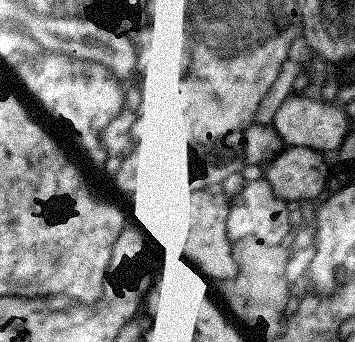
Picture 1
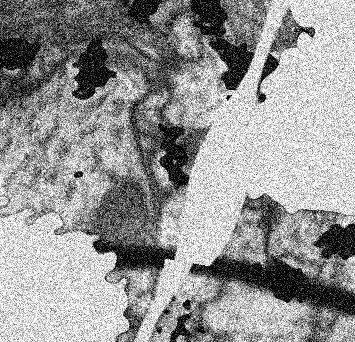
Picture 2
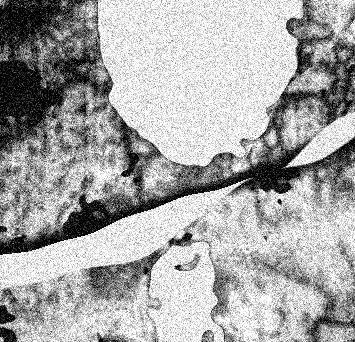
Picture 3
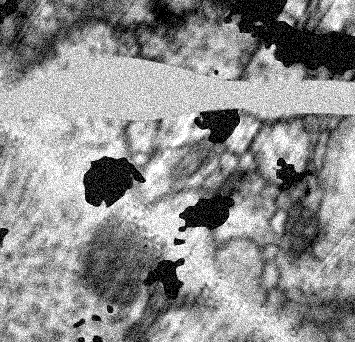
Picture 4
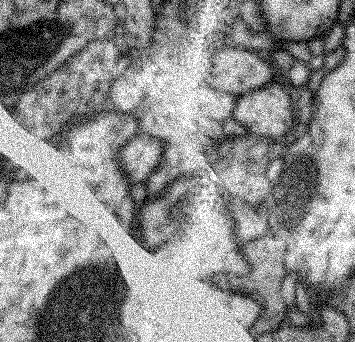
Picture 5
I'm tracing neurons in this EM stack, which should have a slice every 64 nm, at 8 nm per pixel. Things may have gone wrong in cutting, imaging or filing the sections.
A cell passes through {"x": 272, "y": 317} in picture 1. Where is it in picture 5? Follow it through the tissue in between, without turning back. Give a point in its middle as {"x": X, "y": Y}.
{"x": 264, "y": 284}

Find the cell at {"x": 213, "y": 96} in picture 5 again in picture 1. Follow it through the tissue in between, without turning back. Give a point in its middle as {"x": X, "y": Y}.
{"x": 264, "y": 145}

